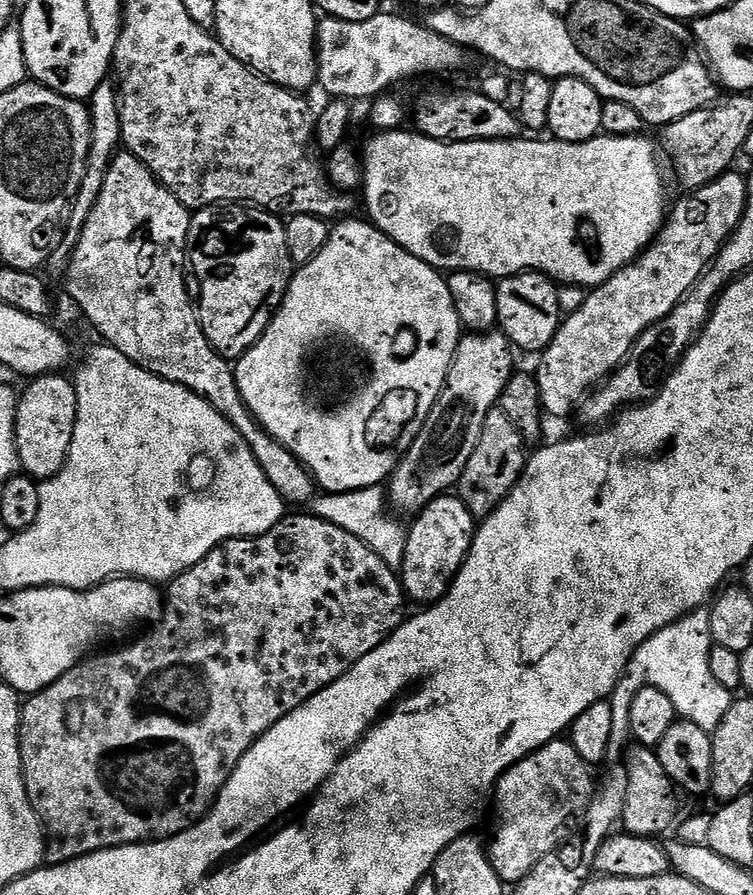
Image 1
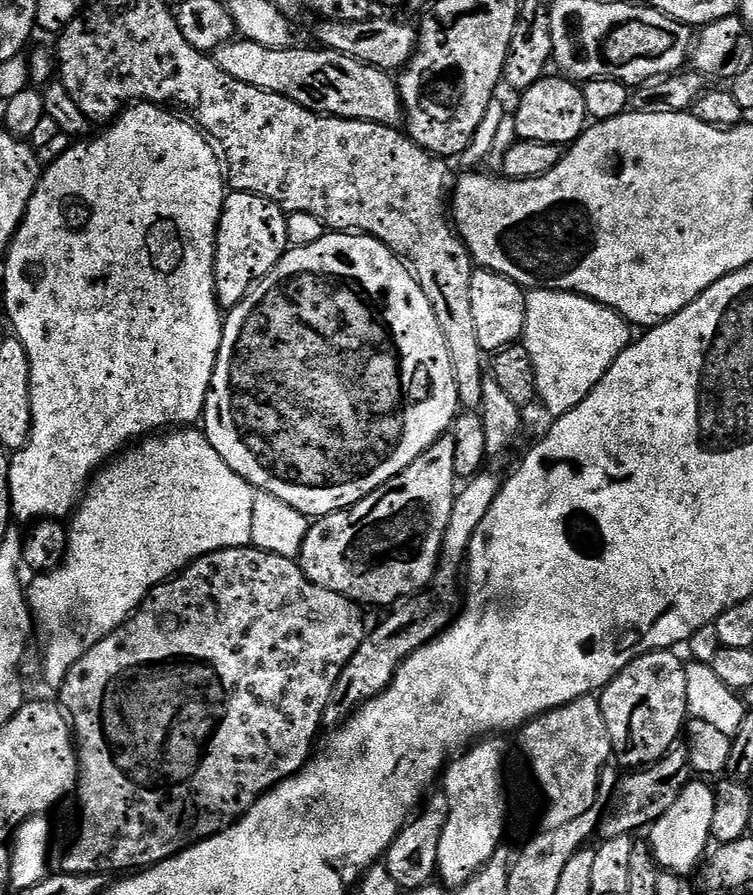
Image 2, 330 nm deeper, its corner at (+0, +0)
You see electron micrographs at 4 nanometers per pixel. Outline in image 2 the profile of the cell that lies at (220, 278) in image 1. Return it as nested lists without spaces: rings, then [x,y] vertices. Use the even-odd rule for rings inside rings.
[[[229,191],[224,198],[220,229],[216,235],[216,300],[221,309],[237,308],[252,288],[274,266],[290,245],[286,234],[287,215],[273,200],[249,192]]]

